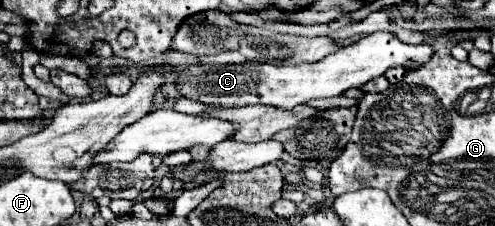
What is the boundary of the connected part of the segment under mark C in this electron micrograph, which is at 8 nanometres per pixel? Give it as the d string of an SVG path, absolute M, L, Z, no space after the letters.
M373 32L353 44L339 46L333 54L325 56L319 62L305 62L305 64L293 64L293 66L273 66L267 62L251 62L243 60L239 52L227 52L221 56L203 56L201 66L195 66L193 72L189 72L189 78L185 82L179 82L177 88L181 96L203 102L203 104L215 104L215 106L225 106L225 108L237 108L237 106L247 106L247 104L269 104L269 106L281 106L281 108L295 108L297 104L305 104L311 98L333 98L343 94L349 88L363 86L365 82L385 74L393 66L405 66L407 62L417 62L425 64L433 56L433 44L423 42L423 44L405 44L391 32Z

